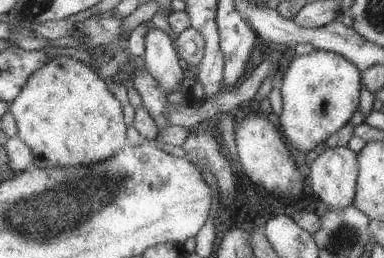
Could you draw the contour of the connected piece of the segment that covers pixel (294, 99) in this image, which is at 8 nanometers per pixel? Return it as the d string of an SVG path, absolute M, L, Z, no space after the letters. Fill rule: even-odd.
M313 49L306 55L292 55L283 74L284 78L280 87L283 112L277 123L290 148L294 146L298 150L308 153L349 122L351 115L359 109L362 74L355 64L339 53L325 49Z

